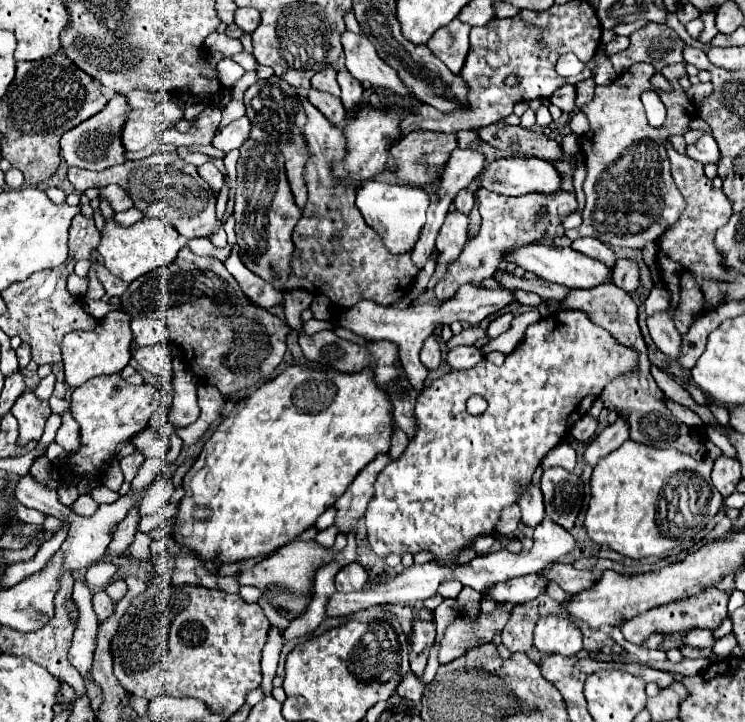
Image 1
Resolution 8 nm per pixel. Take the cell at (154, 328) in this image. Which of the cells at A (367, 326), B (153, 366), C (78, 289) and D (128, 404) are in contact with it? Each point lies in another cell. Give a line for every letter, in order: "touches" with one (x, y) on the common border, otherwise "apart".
A: apart
B: touches (149, 345)
C: apart
D: apart

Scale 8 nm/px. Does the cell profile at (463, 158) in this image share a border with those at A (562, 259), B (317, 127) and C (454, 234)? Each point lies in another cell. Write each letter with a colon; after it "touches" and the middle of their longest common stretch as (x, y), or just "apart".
A: apart
B: touches (413, 262)
C: touches (440, 228)

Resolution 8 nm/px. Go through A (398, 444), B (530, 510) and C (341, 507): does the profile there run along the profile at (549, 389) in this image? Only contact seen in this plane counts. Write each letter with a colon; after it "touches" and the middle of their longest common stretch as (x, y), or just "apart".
A: touches (403, 451)
B: touches (521, 491)
C: touches (373, 487)

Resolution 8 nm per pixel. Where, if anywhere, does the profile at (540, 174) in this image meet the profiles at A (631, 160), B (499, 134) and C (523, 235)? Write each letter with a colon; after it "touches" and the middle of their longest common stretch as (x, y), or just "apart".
A: apart
B: touches (541, 158)
C: touches (497, 193)

